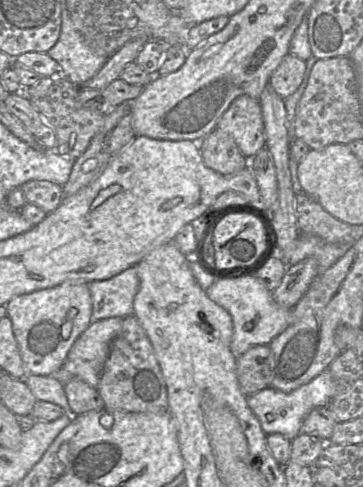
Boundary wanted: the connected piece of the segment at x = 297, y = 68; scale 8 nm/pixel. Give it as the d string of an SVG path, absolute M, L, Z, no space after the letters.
M288 53L269 78L269 86L283 99L300 86L306 69L306 61Z

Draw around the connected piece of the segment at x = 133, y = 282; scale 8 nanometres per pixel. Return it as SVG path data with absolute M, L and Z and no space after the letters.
M136 266L107 279L88 283L92 298L92 320L133 315L133 301L139 289Z

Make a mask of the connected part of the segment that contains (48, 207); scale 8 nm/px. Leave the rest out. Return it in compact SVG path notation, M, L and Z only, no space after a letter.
M30 180L21 186L27 203L40 207L46 213L56 210L62 203L63 186L46 180Z

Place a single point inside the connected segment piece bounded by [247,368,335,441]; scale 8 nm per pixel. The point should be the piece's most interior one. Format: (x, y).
(278, 412)

